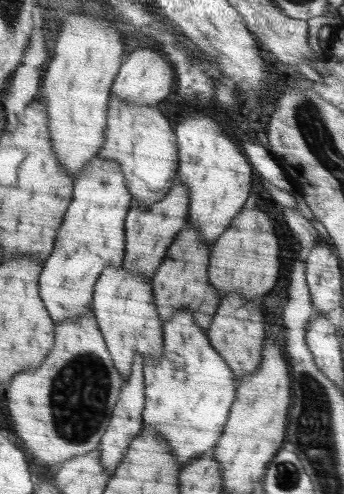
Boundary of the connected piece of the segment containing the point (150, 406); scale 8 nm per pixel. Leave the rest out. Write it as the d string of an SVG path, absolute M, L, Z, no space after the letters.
M179 309L163 324L163 350L159 357L144 358L145 402L142 420L145 426L163 432L177 460L189 462L197 454L213 451L227 423L236 398L235 375L209 342L191 309Z

